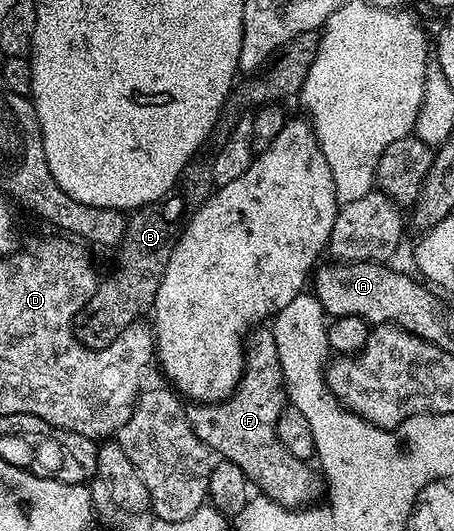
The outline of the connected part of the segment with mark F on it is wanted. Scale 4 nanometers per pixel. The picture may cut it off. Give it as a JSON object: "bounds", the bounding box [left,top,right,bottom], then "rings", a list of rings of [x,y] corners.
{"bounds":[187,325,326,508],"rings":[[[257,325],[246,339],[244,351],[244,375],[236,385],[236,391],[223,402],[209,402],[207,404],[192,404],[187,407],[188,420],[191,428],[197,433],[199,440],[209,447],[221,459],[238,464],[253,487],[264,490],[265,499],[279,502],[281,506],[289,508],[303,508],[315,503],[316,498],[325,493],[326,483],[315,469],[308,467],[309,463],[302,458],[290,456],[286,448],[280,446],[276,435],[276,421],[282,416],[286,408],[286,397],[283,380],[282,365],[279,363],[278,348],[275,347],[273,331],[266,325]]]}

